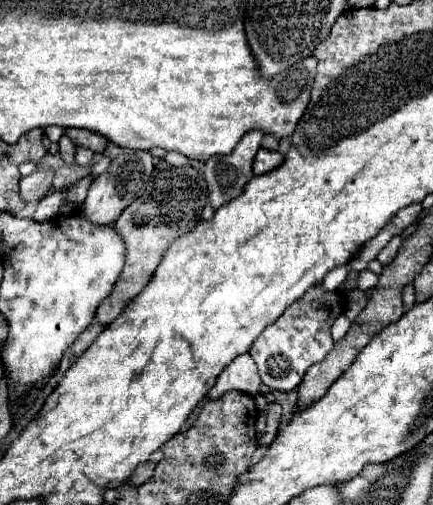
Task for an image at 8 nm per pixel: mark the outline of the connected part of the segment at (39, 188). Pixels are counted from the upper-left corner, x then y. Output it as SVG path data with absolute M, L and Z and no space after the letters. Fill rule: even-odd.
M37 167L37 171L33 171L27 177L21 177L21 197L31 203L31 201L39 201L43 195L47 195L51 191L53 185L53 177L55 171L47 169L47 167Z

